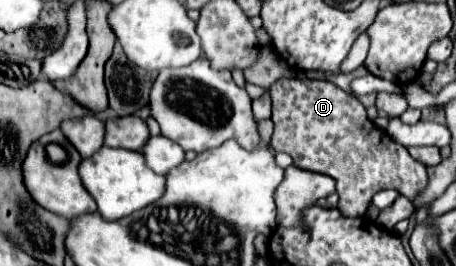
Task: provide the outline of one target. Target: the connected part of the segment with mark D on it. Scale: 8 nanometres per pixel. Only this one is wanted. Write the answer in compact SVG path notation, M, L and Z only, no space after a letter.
M282 78L270 86L272 98L272 148L292 156L294 166L322 172L336 180L340 194L338 210L346 216L364 216L372 196L380 190L392 188L416 200L426 188L426 166L416 162L410 152L394 142L386 132L376 128L366 116L366 108L358 98L346 94L334 82L310 78Z

